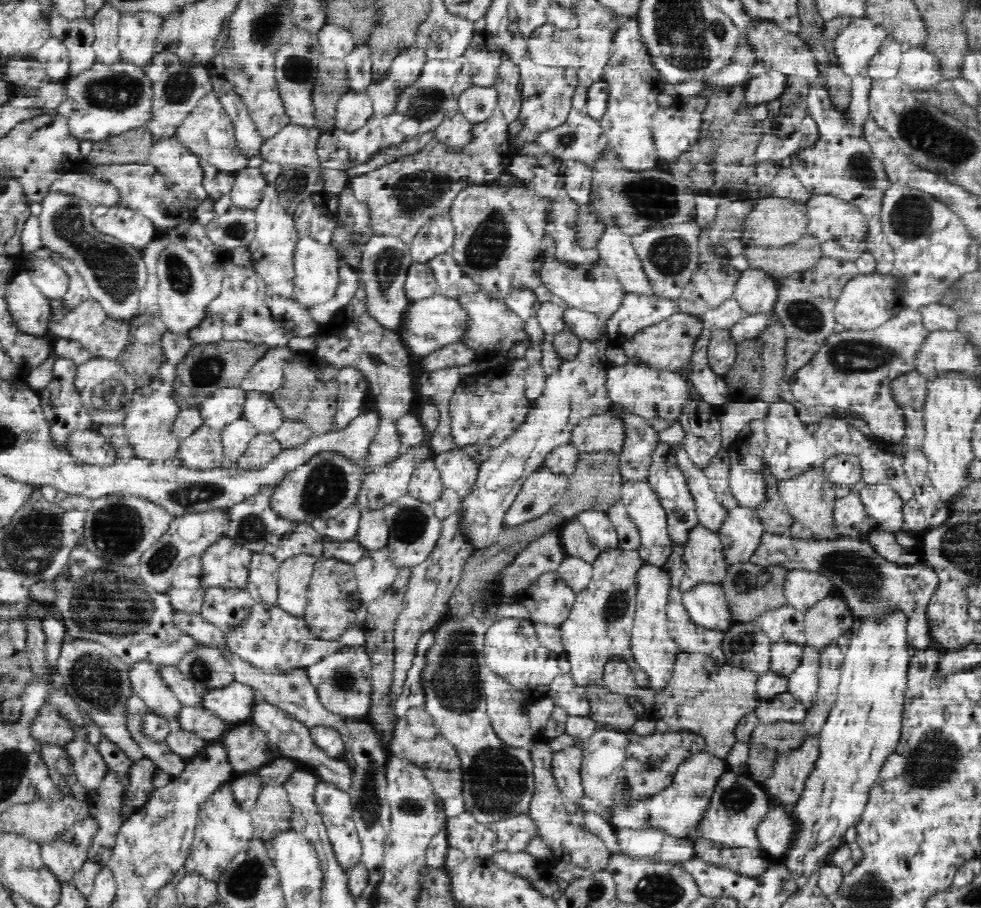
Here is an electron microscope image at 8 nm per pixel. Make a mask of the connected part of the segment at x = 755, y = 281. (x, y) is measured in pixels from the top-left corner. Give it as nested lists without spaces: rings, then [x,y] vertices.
[[[748,268],[737,277],[731,298],[743,317],[767,314],[776,302],[778,282],[761,270]]]

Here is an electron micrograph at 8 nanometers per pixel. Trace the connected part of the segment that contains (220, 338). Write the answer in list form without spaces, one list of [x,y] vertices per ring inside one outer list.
[[[228,262],[225,266],[223,287],[220,288],[219,296],[210,301],[204,310],[204,316],[196,328],[187,332],[187,336],[194,342],[194,345],[210,345],[228,343],[253,343],[266,348],[288,348],[289,341],[293,337],[312,337],[320,326],[312,323],[308,315],[308,309],[302,307],[294,300],[286,301],[276,295],[272,287],[262,282],[262,278],[253,270],[252,266],[242,267]]]

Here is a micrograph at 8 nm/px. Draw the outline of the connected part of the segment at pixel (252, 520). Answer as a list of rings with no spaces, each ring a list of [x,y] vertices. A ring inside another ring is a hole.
[[[278,481],[263,484],[253,495],[245,498],[240,504],[232,506],[230,509],[232,518],[230,518],[230,528],[228,528],[226,536],[236,540],[238,544],[245,546],[251,552],[271,552],[280,564],[294,556],[305,554],[311,556],[316,562],[334,559],[353,566],[364,556],[366,550],[356,540],[330,541],[328,538],[320,536],[311,524],[307,525],[304,521],[291,521],[282,517],[272,505],[278,484]]]

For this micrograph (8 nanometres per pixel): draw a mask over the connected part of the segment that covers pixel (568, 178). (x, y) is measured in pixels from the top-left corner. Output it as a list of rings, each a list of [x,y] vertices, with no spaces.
[[[563,160],[558,172],[564,177],[570,196],[579,206],[590,203],[592,196],[593,167],[580,160]]]

